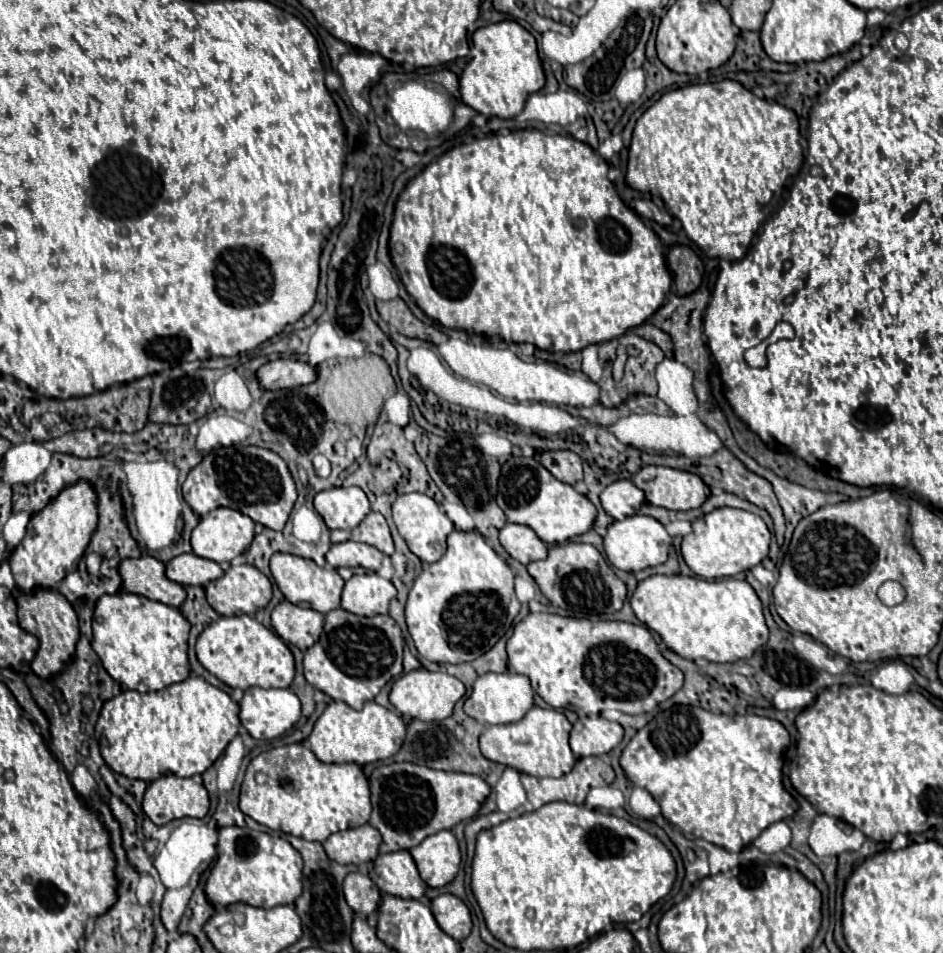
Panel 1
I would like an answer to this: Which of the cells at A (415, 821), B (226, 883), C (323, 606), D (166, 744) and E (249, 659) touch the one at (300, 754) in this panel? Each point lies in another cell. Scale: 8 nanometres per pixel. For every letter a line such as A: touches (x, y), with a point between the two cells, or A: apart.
A: touches (370, 799)
B: touches (275, 832)
C: apart
D: apart
E: apart

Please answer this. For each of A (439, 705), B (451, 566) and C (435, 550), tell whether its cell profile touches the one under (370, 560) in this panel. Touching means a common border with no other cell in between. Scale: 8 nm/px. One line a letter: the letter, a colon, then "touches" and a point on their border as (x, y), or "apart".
A: apart
B: apart
C: apart

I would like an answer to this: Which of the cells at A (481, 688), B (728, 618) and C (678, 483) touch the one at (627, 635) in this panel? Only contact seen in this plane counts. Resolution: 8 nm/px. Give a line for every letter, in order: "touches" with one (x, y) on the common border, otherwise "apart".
A: touches (530, 682)
B: touches (646, 626)
C: apart

